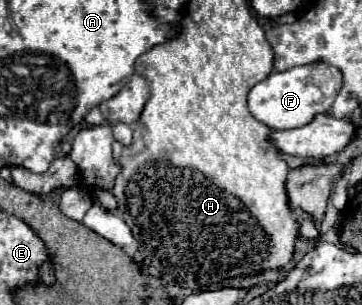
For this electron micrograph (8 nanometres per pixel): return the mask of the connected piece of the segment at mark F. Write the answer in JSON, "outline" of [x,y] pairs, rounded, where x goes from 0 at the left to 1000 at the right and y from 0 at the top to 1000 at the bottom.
{"outline":[[[901,207],[807,220],[796,233],[751,233],[729,266],[707,272],[685,305],[691,370],[746,423],[812,423],[845,410],[878,370],[901,370],[945,279],[945,239]]]}

